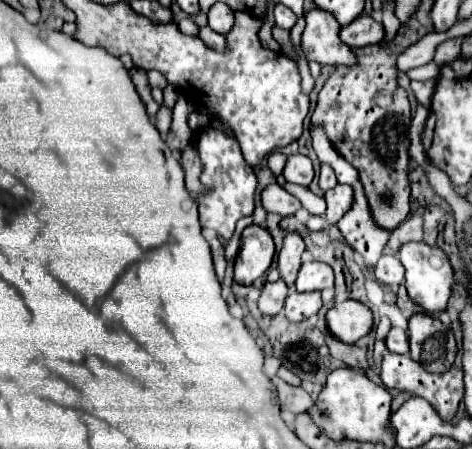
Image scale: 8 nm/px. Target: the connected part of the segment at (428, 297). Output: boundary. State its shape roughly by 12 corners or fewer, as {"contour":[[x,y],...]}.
{"contour":[[407,242],[397,256],[409,298],[445,312],[455,272],[447,254]]}

